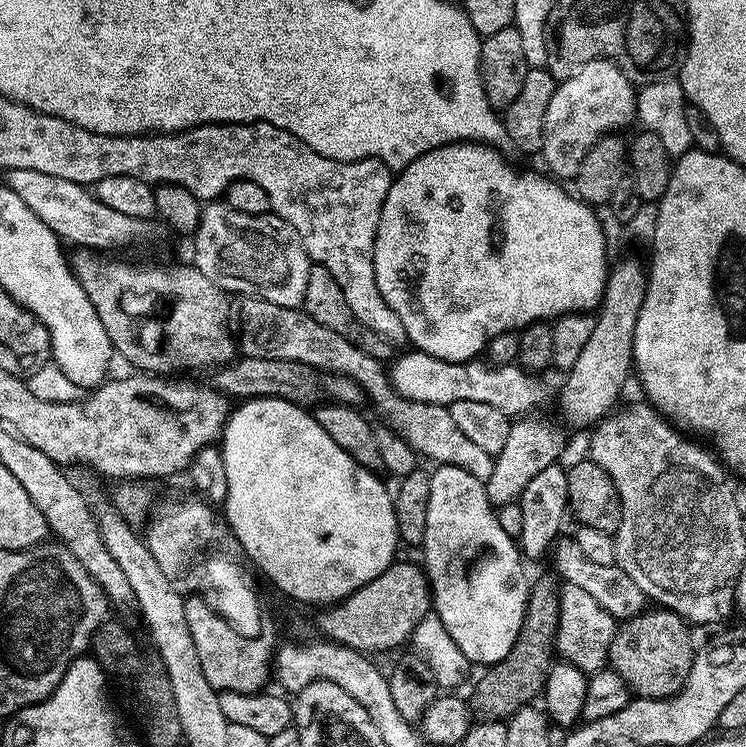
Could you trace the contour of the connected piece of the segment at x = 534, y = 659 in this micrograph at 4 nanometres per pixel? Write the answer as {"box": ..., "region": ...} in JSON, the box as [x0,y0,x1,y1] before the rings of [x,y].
{"box":[470,576,562,721],"region":[[[544,576],[537,584],[535,581],[531,585],[524,621],[510,654],[506,654],[506,658],[502,658],[497,664],[491,665],[485,671],[488,673],[477,682],[476,689],[472,692],[470,708],[480,720],[507,721],[509,716],[513,716],[520,708],[529,707],[535,701],[532,699],[535,696],[537,699],[543,693],[548,669],[554,663],[562,591],[561,585],[549,576]]]}

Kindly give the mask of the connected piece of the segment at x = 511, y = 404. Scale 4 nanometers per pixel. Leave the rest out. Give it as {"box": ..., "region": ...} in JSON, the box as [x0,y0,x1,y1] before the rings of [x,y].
{"box":[390,350,544,418],"region":[[[408,350],[405,356],[399,356],[395,357],[390,368],[391,391],[397,396],[409,397],[414,403],[450,405],[454,402],[486,402],[488,406],[502,410],[502,414],[506,414],[509,418],[520,418],[531,413],[528,411],[538,407],[544,400],[544,388],[536,377],[539,375],[529,374],[516,362],[483,364],[483,359],[480,358],[466,362],[444,362],[419,350]]]}

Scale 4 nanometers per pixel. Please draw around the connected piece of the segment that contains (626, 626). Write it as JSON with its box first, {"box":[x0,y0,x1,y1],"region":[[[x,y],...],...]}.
{"box":[608,610,694,699],"region":[[[645,610],[639,616],[633,616],[631,620],[623,621],[622,627],[616,633],[616,640],[610,646],[608,658],[611,671],[616,672],[626,682],[629,693],[646,699],[666,699],[680,691],[680,688],[690,674],[694,657],[692,650],[692,636],[688,633],[689,627],[675,612],[667,610]]]}

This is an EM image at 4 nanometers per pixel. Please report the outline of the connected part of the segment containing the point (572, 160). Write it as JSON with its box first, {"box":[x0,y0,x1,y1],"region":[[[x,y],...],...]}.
{"box":[542,60,637,181],"region":[[[591,60],[568,80],[559,81],[546,109],[542,157],[557,181],[571,181],[578,174],[580,160],[603,136],[619,133],[635,121],[637,89],[628,75],[612,60]]]}

